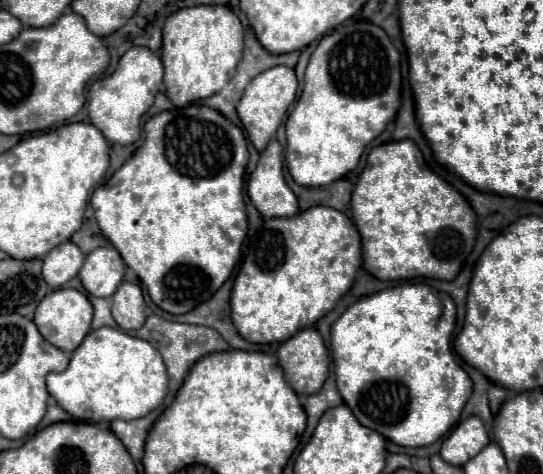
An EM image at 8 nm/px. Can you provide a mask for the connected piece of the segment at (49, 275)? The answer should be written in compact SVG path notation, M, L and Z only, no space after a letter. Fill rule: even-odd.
M62 242L54 250L50 250L44 258L44 280L48 282L50 288L60 288L68 280L72 280L84 262L84 254L74 242Z

